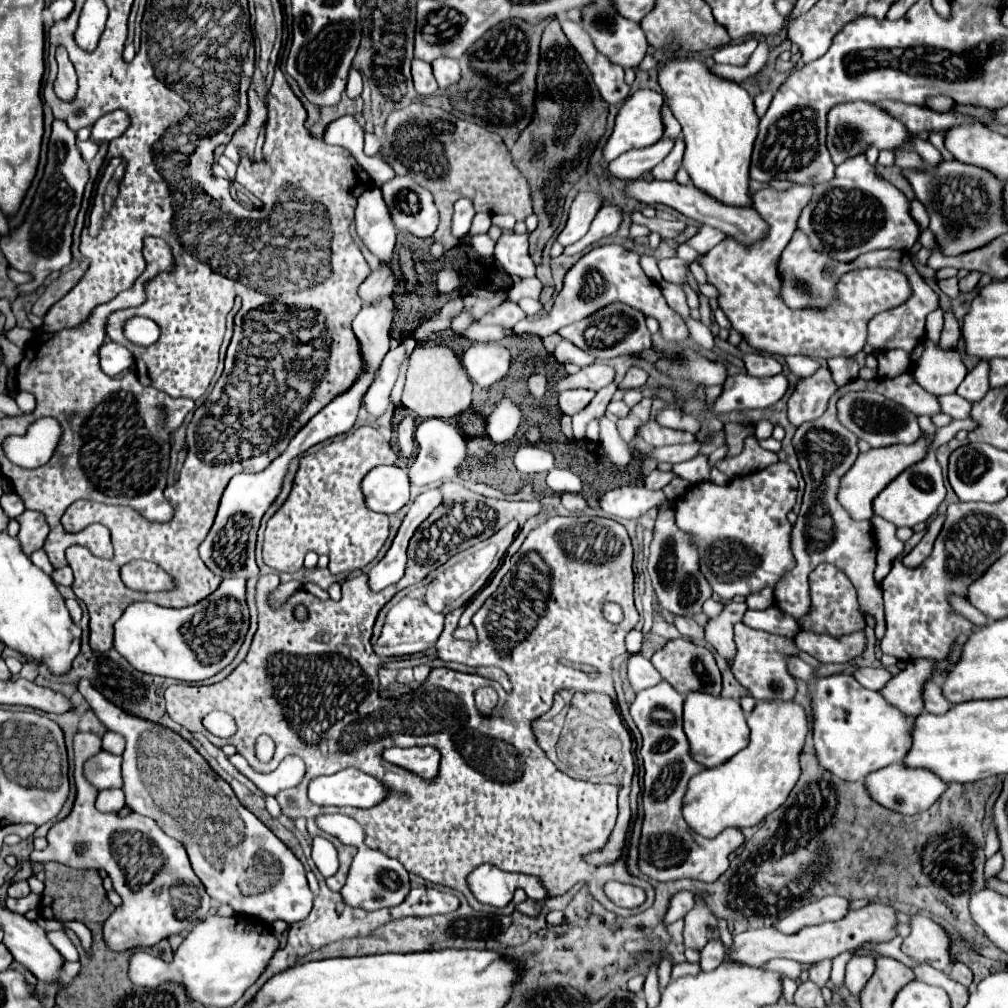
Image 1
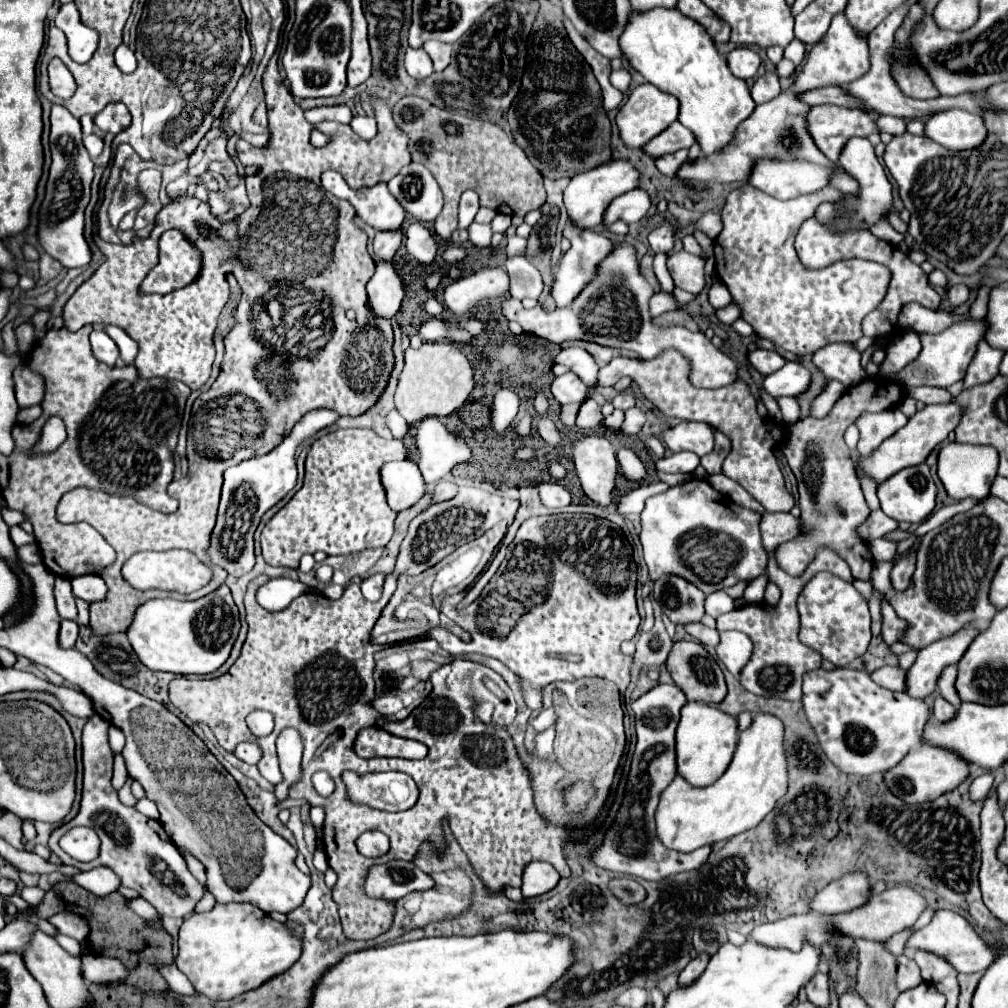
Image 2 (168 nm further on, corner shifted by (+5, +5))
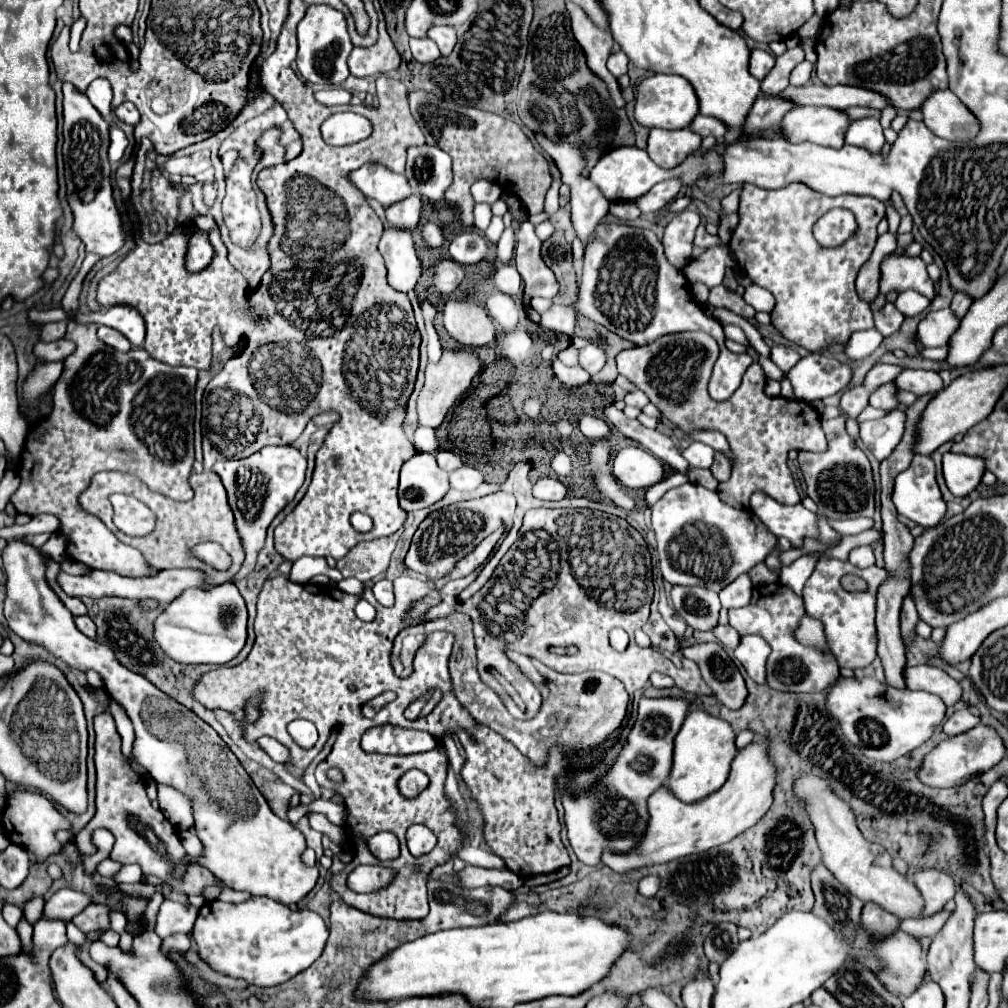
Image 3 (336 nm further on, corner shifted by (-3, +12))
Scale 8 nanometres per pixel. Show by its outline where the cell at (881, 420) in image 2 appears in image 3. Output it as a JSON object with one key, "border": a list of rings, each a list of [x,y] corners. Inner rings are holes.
{"border":[[[893,409],[883,419],[863,421],[861,423],[861,441],[875,455],[877,461],[883,461],[893,453],[897,443],[903,437],[905,429],[905,413],[901,409]]]}

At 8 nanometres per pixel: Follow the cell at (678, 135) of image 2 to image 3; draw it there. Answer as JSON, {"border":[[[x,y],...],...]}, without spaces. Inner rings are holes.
{"border":[[[697,115],[695,121],[691,123],[691,129],[697,129],[697,133],[701,137],[713,135],[715,139],[723,139],[723,135],[727,133],[727,125],[723,125],[721,119],[717,117],[707,117],[707,115]]]}

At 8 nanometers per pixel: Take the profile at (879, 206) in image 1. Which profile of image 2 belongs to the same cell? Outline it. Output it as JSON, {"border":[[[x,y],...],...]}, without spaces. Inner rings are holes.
{"border":[[[851,138],[847,146],[843,148],[843,154],[839,156],[839,164],[857,180],[859,192],[843,194],[843,200],[839,202],[821,202],[815,210],[815,220],[819,220],[823,226],[827,226],[831,232],[845,234],[847,230],[869,230],[879,220],[887,220],[887,214],[893,210],[893,198],[891,198],[891,184],[883,172],[883,166],[879,164],[873,146],[865,138]]]}

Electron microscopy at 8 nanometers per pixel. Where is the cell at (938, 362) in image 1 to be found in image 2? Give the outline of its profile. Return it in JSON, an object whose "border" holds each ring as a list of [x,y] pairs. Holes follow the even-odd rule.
{"border":[[[963,320],[953,326],[949,326],[941,334],[919,334],[921,338],[921,352],[917,360],[907,364],[903,372],[899,372],[893,380],[903,384],[905,388],[911,386],[939,386],[939,388],[949,388],[951,384],[959,382],[965,376],[965,370],[971,362],[971,356],[975,354],[977,342],[983,338],[983,320]]]}

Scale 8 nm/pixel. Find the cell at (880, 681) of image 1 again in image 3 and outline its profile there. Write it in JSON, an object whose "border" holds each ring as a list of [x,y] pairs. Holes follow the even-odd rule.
{"border":[[[931,665],[907,667],[907,687],[911,691],[927,691],[939,695],[949,707],[955,705],[963,695],[961,685],[953,677],[949,677],[941,667]]]}

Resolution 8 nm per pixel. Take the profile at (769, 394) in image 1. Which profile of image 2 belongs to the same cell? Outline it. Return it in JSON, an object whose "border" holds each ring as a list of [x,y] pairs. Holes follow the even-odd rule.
{"border":[[[787,362],[777,372],[765,376],[761,386],[773,398],[797,396],[805,392],[805,388],[809,386],[809,380],[811,380],[811,374],[799,362]]]}

